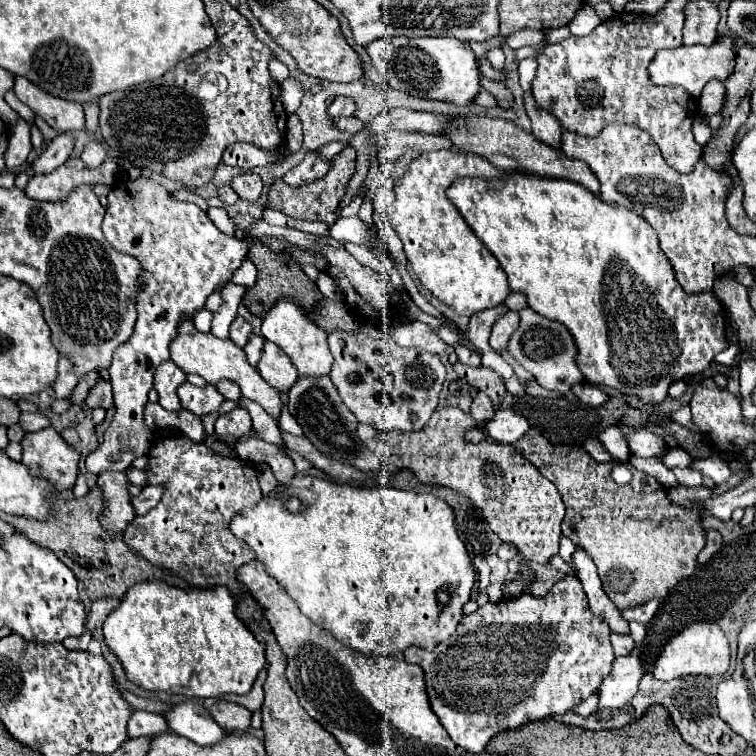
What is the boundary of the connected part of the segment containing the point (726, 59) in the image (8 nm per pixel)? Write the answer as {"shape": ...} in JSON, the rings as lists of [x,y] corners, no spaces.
{"shape":[[[725,34],[725,36],[719,36],[711,46],[681,46],[681,48],[673,48],[673,50],[659,50],[649,66],[651,80],[659,86],[663,86],[663,84],[683,86],[691,96],[697,98],[709,80],[717,78],[723,82],[723,80],[727,80],[727,76],[733,74],[733,68],[735,68],[733,46],[735,46],[733,38],[729,34]]]}

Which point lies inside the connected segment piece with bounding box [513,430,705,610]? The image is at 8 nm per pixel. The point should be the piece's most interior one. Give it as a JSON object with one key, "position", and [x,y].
{"position":[642,545]}

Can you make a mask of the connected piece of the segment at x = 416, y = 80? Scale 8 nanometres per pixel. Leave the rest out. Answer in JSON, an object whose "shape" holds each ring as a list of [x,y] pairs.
{"shape":[[[381,36],[365,46],[375,68],[385,76],[389,86],[417,98],[433,98],[467,106],[479,92],[479,64],[467,42],[457,38],[405,38]]]}

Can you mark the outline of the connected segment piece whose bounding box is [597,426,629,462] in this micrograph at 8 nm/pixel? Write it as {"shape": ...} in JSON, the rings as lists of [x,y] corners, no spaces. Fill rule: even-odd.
{"shape":[[[617,426],[607,428],[607,430],[605,430],[603,434],[599,434],[597,438],[603,442],[603,446],[605,446],[615,458],[619,458],[621,462],[627,460],[627,456],[629,456],[629,444],[627,444],[627,438],[623,436],[623,432],[621,432]]]}

